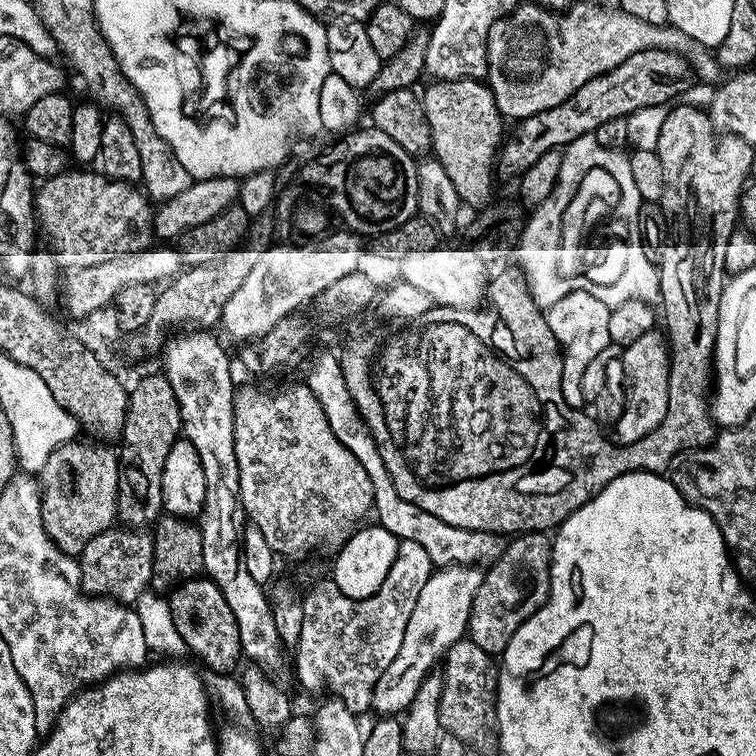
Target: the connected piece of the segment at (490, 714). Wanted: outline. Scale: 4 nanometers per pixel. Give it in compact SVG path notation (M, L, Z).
M462 638L450 646L445 652L442 666L443 690L440 699L439 718L440 726L444 732L453 732L457 738L465 742L477 744L480 748L495 749L498 744L498 733L496 730L496 677L498 675L498 664L493 653L482 650L471 638Z

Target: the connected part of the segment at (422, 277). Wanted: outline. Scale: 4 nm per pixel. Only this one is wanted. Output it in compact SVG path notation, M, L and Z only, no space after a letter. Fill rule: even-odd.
M437 246L434 250L422 250L418 254L405 256L399 261L398 268L404 275L401 276L403 283L418 286L418 290L429 296L435 305L456 307L461 310L475 308L485 299L490 279L489 265L483 264L476 257L470 246L464 248Z

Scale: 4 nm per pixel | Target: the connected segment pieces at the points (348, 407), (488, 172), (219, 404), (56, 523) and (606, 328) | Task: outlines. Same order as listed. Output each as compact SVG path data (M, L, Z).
M335 351L320 352L313 358L306 387L312 391L314 398L318 398L334 436L342 442L342 446L346 446L346 450L354 454L354 458L358 458L358 462L362 462L362 470L370 474L374 516L380 519L377 520L379 527L390 530L390 534L394 534L397 541L418 542L418 546L422 546L422 550L430 554L433 565L442 568L448 568L451 564L491 566L504 553L506 540L503 535L482 530L462 530L458 526L450 526L442 522L442 518L434 518L434 514L426 514L426 510L414 506L414 502L406 502L406 498L402 498L402 494L394 490L394 482L386 470L386 462L382 460L382 454L374 442L368 422L363 420L354 398L350 396L350 391L347 389L346 372Z
M479 79L474 80L438 80L429 83L429 88L422 92L422 103L424 106L424 113L426 114L426 122L430 126L430 138L432 139L432 146L430 149L431 155L439 162L443 170L446 170L447 177L454 184L454 189L457 190L458 198L465 205L468 204L472 210L479 210L491 203L493 203L494 195L492 196L492 172L494 176L494 169L498 164L498 157L500 154L500 146L505 139L506 131L504 132L504 124L506 125L505 117L501 116L498 106L494 102L494 94L488 89L487 83L481 82Z
M190 330L188 334L171 337L163 347L160 359L164 362L164 375L174 389L178 399L181 435L191 442L201 459L202 472L206 481L206 502L198 520L202 532L203 571L205 575L222 590L226 604L234 613L238 622L241 653L248 657L267 676L277 683L285 683L288 674L284 664L285 649L274 623L272 605L263 585L254 581L247 571L244 532L248 527L248 519L244 510L244 501L240 496L241 483L238 477L238 460L234 452L234 418L233 402L236 385L230 370L230 360L221 344L212 336L211 331Z
M69 442L58 446L46 458L46 466L38 473L42 522L46 534L67 556L79 557L80 551L99 532L117 523L116 499L120 461L117 449L104 442L80 444Z
M571 292L558 298L558 302L554 302L554 306L546 310L546 319L552 331L552 337L560 343L560 350L564 357L562 393L572 392L572 388L576 388L576 400L581 405L585 403L582 394L582 374L586 374L586 366L590 366L590 362L594 362L594 358L598 358L598 354L602 354L602 350L610 344L612 308L610 304L599 300L598 297L596 292Z

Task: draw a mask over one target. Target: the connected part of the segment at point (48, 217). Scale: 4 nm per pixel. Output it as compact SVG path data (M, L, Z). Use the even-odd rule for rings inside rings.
M96 170L72 171L47 177L34 192L39 227L48 235L51 251L65 269L98 266L131 252L141 252L153 243L154 208L139 187L108 179Z

